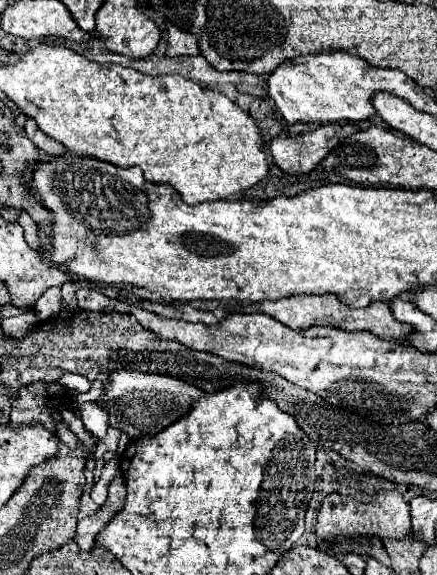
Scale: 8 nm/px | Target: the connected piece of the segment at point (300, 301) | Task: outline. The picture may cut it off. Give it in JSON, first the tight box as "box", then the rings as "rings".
{"box":[235,293,411,339],"rings":[[[325,293],[325,295],[295,295],[279,301],[263,301],[263,303],[251,303],[247,307],[235,305],[235,311],[245,311],[245,313],[265,313],[275,317],[277,321],[285,323],[291,329],[305,329],[309,325],[329,325],[345,331],[371,331],[377,337],[387,337],[387,339],[403,339],[403,333],[411,333],[411,325],[405,325],[397,321],[391,313],[389,303],[385,301],[371,301],[367,307],[355,309],[345,305],[337,295]]]}

